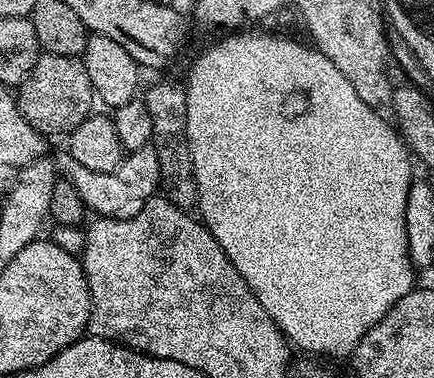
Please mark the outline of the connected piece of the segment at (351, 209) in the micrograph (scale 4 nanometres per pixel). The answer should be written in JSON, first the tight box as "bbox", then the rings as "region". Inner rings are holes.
{"bbox":[184,32,415,359],"region":[[[245,32],[230,33],[210,50],[203,51],[189,70],[189,82],[184,83],[187,96],[187,140],[195,168],[199,218],[211,232],[211,236],[215,236],[219,248],[227,252],[239,276],[247,280],[247,288],[255,292],[255,300],[263,304],[267,316],[271,316],[273,323],[296,349],[298,346],[309,354],[334,354],[335,357],[344,359],[352,355],[365,333],[379,324],[386,312],[400,298],[407,296],[409,290],[414,289],[415,267],[409,260],[405,219],[407,192],[415,181],[414,163],[400,133],[390,123],[389,127],[378,111],[359,100],[355,88],[351,88],[351,80],[347,80],[347,76],[343,76],[343,72],[339,72],[339,68],[331,64],[326,54],[312,45],[304,46],[293,38],[280,38],[277,34],[241,33]]]}

